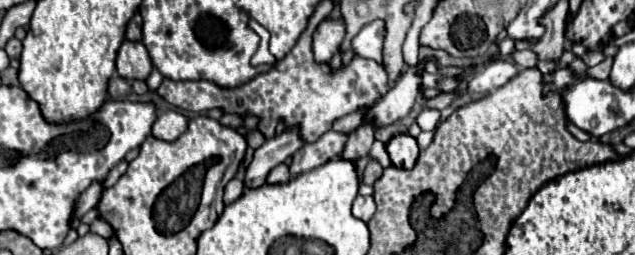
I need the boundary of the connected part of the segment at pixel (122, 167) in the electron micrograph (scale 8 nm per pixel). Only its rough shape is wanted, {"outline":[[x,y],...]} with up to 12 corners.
{"outline":[[122,161],[104,180],[102,192],[115,185],[127,171],[128,163]]}

